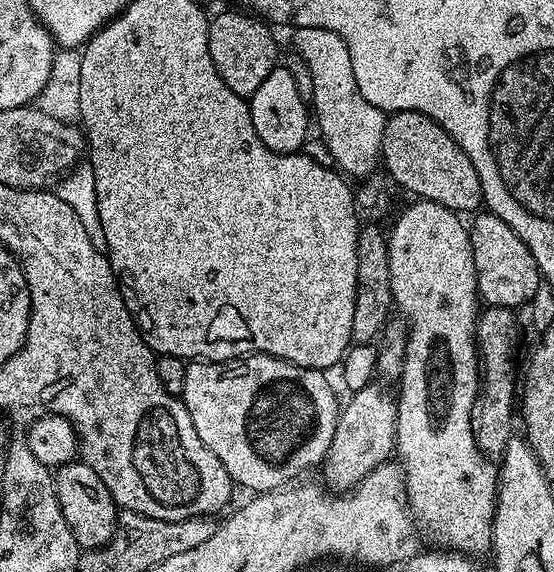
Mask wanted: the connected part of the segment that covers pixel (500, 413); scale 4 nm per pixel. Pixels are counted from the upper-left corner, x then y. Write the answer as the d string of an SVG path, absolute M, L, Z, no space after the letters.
M486 306L481 311L476 327L476 341L480 347L480 397L474 411L474 432L479 446L491 455L501 455L506 442L512 436L510 430L510 412L516 406L516 382L514 386L514 329L518 322L514 319L515 311L509 306Z

